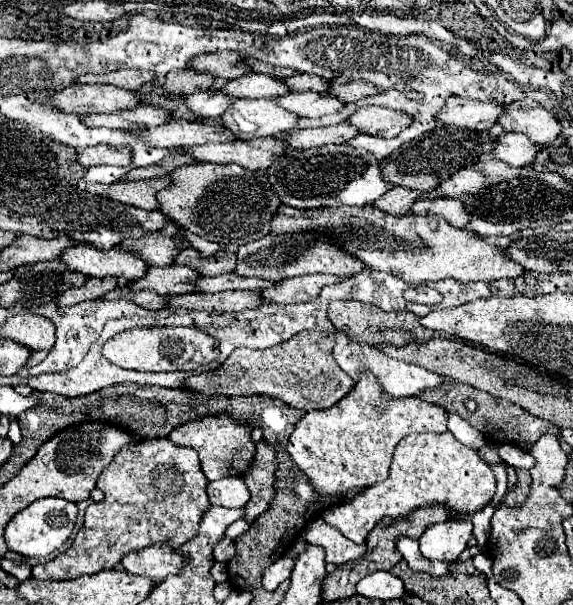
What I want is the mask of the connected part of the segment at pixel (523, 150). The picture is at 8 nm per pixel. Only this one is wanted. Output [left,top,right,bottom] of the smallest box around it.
[493,134,541,168]

